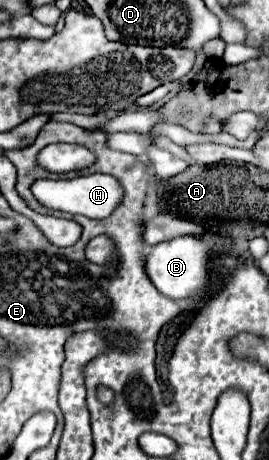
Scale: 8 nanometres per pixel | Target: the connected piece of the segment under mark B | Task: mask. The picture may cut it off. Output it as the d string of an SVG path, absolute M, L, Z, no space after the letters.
M184 236L184 238L174 238L168 242L160 242L152 248L148 248L146 256L146 270L154 286L168 298L172 300L186 300L186 298L196 298L200 296L208 282L210 282L210 258L208 258L210 246L198 238L198 236Z

